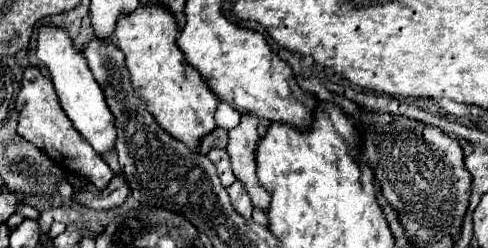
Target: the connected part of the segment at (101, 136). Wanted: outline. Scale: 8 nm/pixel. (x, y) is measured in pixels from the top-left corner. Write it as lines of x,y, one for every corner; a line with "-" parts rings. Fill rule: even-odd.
42,26
40,34
38,34
38,50
36,50
38,58
48,66
50,70
50,78
54,82
56,94
60,98
62,110
66,112
66,116
72,120
72,126
76,128
76,132
98,152
110,152
114,150
116,144
116,128
114,128
114,118
112,112
108,110
108,104
104,102
104,92
100,90
98,82
94,80
86,58
74,50
72,40
68,38
64,28
56,28
56,26

